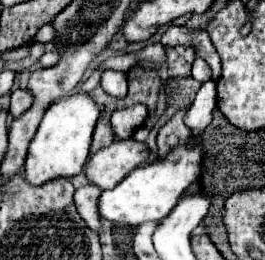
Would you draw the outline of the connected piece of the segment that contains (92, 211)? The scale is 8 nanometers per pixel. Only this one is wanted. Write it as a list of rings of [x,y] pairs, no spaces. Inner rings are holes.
[[[86,184],[82,188],[76,190],[74,194],[74,204],[78,214],[82,216],[82,220],[86,222],[86,226],[90,226],[90,230],[94,230],[96,234],[100,234],[100,212],[98,212],[98,198],[100,198],[102,190],[98,190],[94,184]]]

